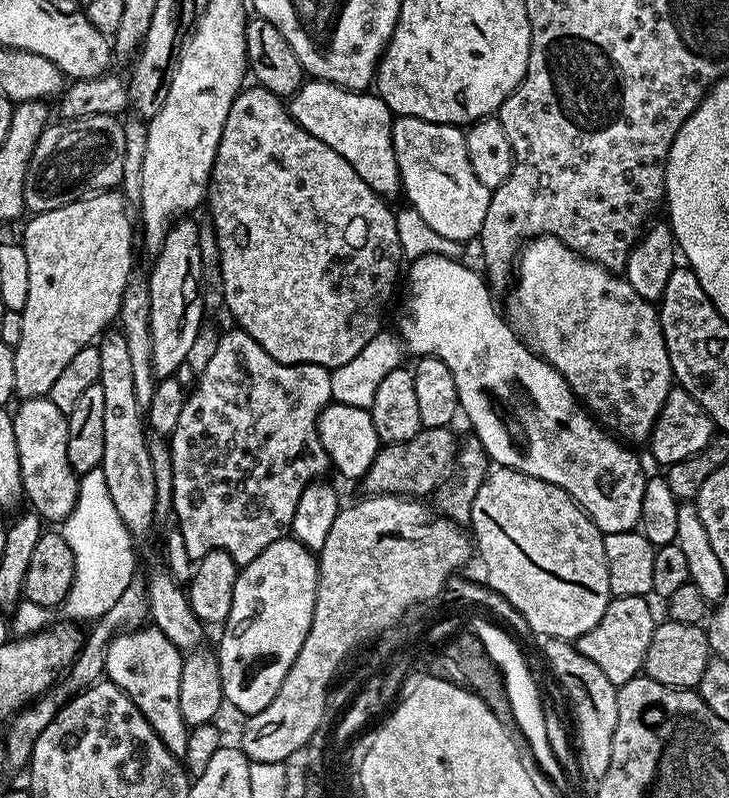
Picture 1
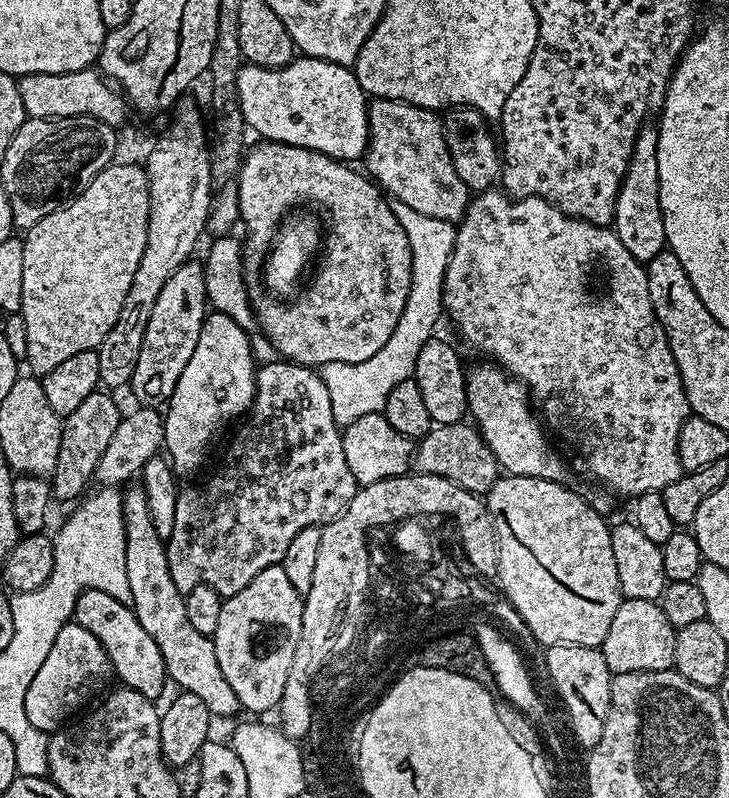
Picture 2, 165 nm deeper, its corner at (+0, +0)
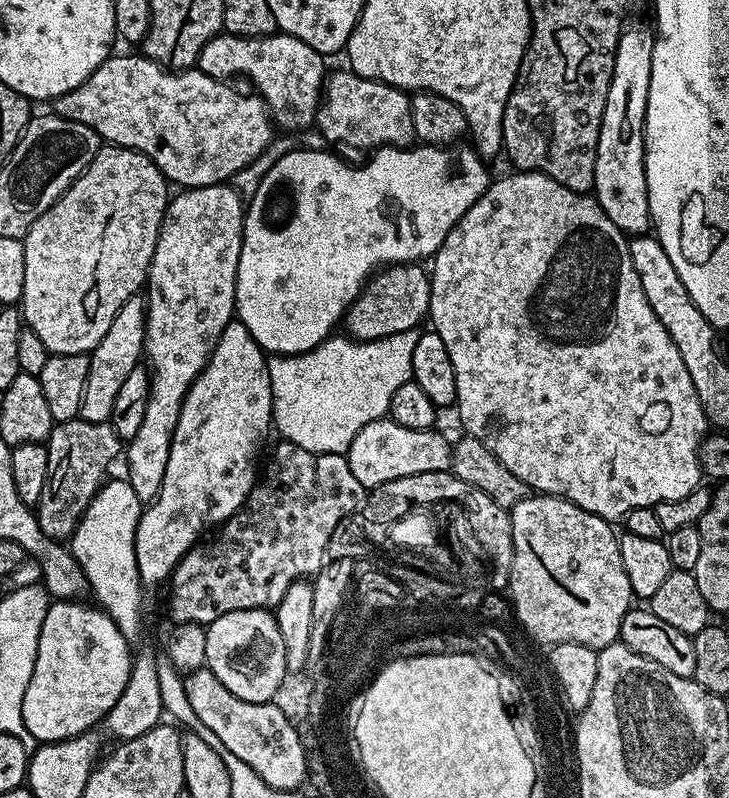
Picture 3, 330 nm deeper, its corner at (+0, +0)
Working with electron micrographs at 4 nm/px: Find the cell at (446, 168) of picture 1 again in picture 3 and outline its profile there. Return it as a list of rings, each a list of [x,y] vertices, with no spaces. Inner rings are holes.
[[[351,70],[336,72],[327,77],[322,89],[320,108],[316,111],[315,127],[332,144],[349,144],[352,148],[375,150],[385,146],[389,148],[407,148],[416,140],[414,118],[410,118],[410,96],[403,88],[383,84],[381,80],[362,78]]]

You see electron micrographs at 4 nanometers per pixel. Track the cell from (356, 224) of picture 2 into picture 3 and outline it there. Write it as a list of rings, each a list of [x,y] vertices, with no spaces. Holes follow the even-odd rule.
[[[419,263],[390,264],[375,273],[360,290],[360,297],[348,307],[347,335],[353,340],[377,340],[390,334],[411,332],[421,327],[420,319],[428,316],[432,281]]]

